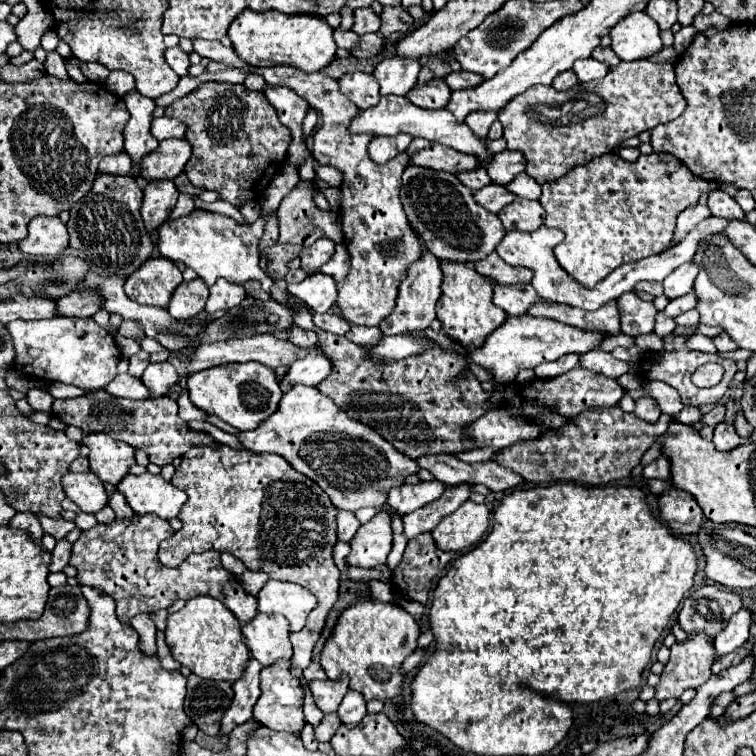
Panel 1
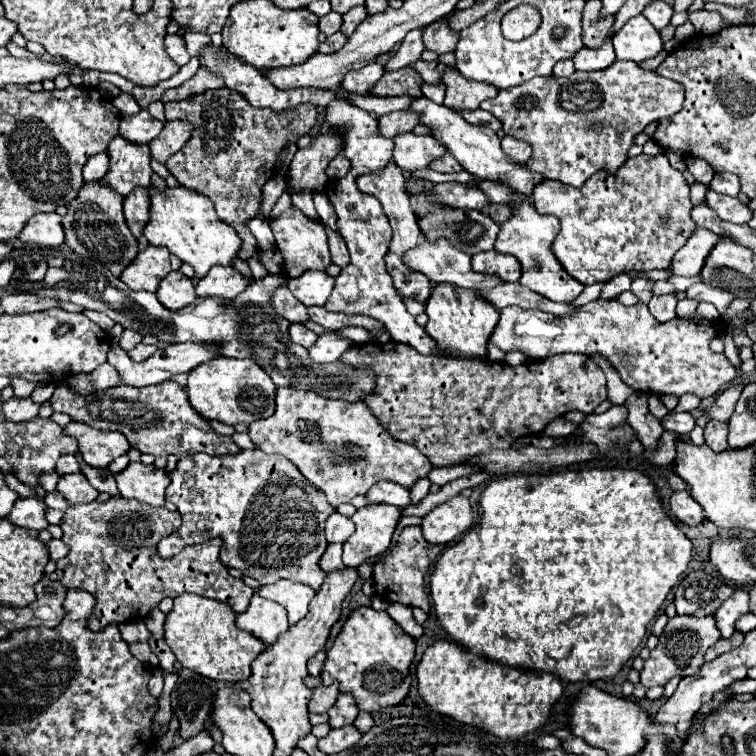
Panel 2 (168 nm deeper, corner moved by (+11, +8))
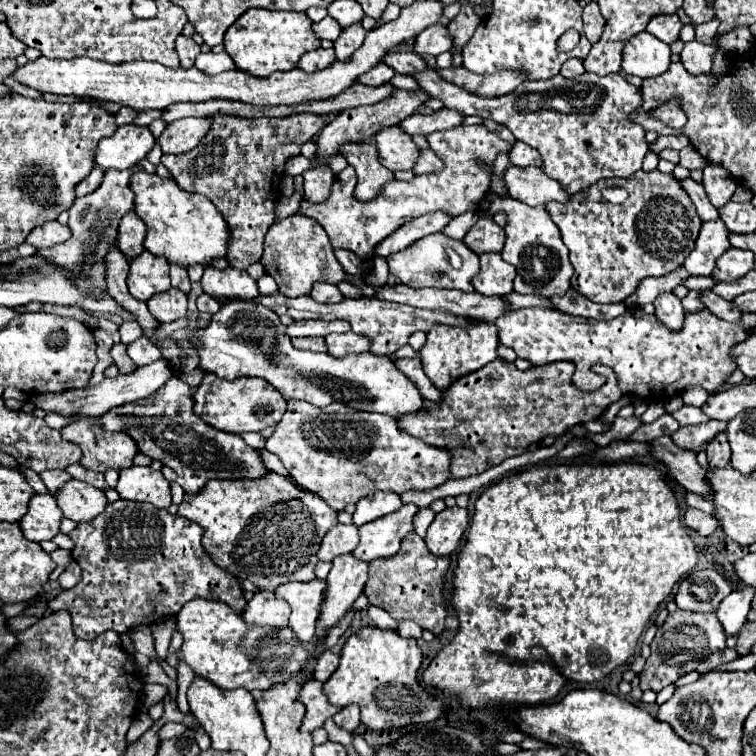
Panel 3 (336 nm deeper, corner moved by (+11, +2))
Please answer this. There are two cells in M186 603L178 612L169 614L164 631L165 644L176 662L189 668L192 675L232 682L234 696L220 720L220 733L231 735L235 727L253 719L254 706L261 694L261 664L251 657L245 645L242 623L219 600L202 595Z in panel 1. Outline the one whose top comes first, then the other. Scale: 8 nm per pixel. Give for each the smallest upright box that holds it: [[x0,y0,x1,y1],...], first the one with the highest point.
[[165,595,252,683],[220,658,262,735]]

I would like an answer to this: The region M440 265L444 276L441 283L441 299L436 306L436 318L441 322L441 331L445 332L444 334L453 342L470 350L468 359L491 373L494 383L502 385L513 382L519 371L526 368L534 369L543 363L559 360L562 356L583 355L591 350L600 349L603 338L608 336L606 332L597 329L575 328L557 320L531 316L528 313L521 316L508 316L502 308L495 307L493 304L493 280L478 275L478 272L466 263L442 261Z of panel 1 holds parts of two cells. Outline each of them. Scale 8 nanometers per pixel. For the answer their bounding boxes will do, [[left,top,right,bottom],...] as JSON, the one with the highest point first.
[[436,261,508,350],[468,313,606,384]]

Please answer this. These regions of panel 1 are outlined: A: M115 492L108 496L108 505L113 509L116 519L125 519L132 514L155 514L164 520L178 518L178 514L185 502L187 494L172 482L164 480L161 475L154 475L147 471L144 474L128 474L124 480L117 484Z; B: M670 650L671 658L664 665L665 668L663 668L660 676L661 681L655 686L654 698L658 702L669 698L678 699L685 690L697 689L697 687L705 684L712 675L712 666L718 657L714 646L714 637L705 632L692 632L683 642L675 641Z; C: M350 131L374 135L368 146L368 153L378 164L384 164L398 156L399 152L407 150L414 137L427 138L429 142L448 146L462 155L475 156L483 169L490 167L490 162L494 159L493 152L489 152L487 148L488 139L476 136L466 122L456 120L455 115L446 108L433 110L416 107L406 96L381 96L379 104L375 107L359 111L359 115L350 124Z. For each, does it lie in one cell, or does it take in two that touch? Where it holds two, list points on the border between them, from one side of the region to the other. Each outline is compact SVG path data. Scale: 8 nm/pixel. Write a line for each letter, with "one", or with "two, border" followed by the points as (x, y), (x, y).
A: two, border (117, 489), (123, 494), (126, 503), (134, 513)
B: one
C: two, border (374, 137), (376, 135), (393, 135), (400, 132), (406, 132), (413, 137)

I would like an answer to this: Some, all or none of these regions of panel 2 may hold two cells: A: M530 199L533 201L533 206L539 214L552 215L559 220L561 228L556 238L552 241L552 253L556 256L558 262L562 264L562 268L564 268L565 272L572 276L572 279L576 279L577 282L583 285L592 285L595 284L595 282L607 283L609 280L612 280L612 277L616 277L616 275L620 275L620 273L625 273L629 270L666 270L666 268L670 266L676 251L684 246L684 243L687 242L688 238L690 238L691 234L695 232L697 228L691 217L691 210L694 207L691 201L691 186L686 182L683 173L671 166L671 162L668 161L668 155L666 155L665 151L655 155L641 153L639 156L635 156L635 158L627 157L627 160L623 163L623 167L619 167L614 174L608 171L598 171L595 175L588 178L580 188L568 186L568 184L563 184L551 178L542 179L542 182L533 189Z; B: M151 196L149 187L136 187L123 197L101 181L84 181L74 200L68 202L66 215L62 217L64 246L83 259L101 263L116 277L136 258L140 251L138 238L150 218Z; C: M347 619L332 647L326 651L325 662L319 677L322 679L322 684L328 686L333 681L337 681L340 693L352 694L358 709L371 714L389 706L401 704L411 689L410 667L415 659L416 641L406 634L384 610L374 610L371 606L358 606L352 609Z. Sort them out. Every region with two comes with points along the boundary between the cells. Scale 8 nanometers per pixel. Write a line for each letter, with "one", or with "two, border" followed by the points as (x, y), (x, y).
A: one
B: two, border (124, 197), (122, 210), (125, 223), (131, 233), (137, 238)
C: one

